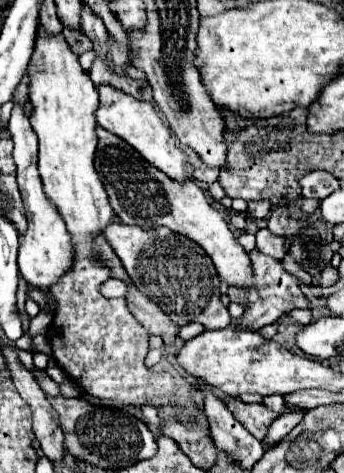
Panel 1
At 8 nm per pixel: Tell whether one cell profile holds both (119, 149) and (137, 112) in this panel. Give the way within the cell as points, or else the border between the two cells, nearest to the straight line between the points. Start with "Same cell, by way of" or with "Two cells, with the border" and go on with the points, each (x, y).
Two cells, with the border (98, 125), (125, 140), (149, 164), (158, 168), (161, 172), (170, 175), (177, 182), (185, 183), (190, 179)

